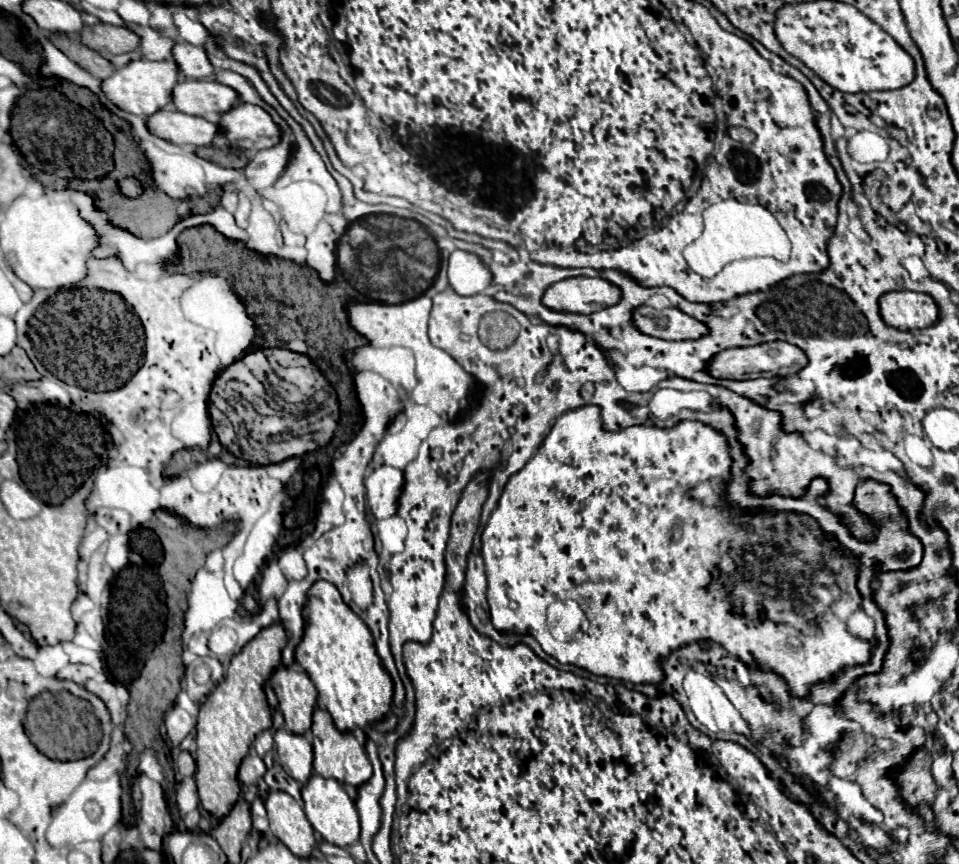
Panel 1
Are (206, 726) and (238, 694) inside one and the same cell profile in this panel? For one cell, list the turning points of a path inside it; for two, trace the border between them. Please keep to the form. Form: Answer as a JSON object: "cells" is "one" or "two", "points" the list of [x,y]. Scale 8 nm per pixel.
{"cells":"one","points":[[223,711]]}

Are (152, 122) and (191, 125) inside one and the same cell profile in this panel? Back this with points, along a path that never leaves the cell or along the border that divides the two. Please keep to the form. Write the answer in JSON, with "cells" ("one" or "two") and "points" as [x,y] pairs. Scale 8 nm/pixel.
{"cells":"one","points":[[164,126]]}

